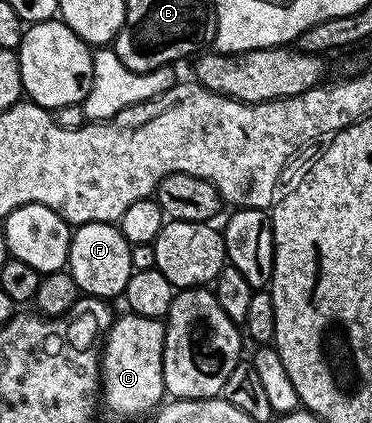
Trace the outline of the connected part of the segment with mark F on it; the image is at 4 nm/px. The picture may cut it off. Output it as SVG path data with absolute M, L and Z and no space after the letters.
M87 223L76 226L69 238L69 263L67 272L75 279L78 290L90 297L102 299L120 298L127 287L127 279L135 272L131 263L129 240L121 234L116 224Z

